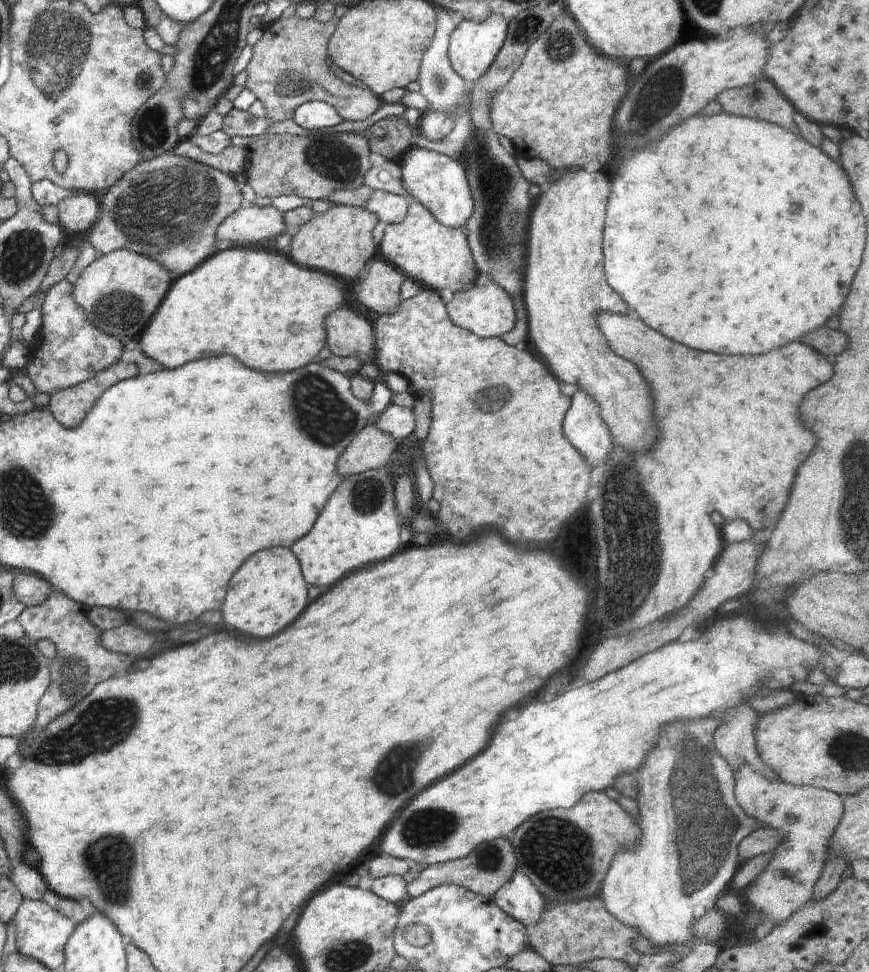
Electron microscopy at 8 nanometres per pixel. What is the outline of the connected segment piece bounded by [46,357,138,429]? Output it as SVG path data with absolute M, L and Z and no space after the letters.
M124 357L114 365L110 365L108 369L104 369L96 376L89 378L88 381L84 381L80 385L73 386L72 388L62 389L57 393L52 393L50 395L50 403L46 408L48 408L48 411L52 413L54 418L58 419L58 422L61 422L62 425L70 429L76 428L81 424L83 419L86 418L87 414L89 414L89 410L98 402L102 394L116 385L117 382L134 378L138 376L137 374L138 368L136 365Z

